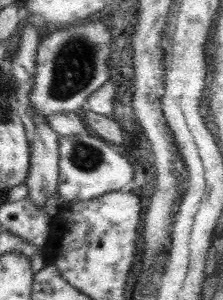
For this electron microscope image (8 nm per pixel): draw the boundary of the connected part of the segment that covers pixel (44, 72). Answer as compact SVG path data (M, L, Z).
M92 22L92 24L72 25L68 29L63 29L51 33L48 37L40 41L36 57L36 74L34 75L32 94L30 103L32 107L48 117L57 113L77 112L87 99L103 86L106 81L114 80L114 70L110 69L110 51L116 36L112 28L108 28L102 22Z

